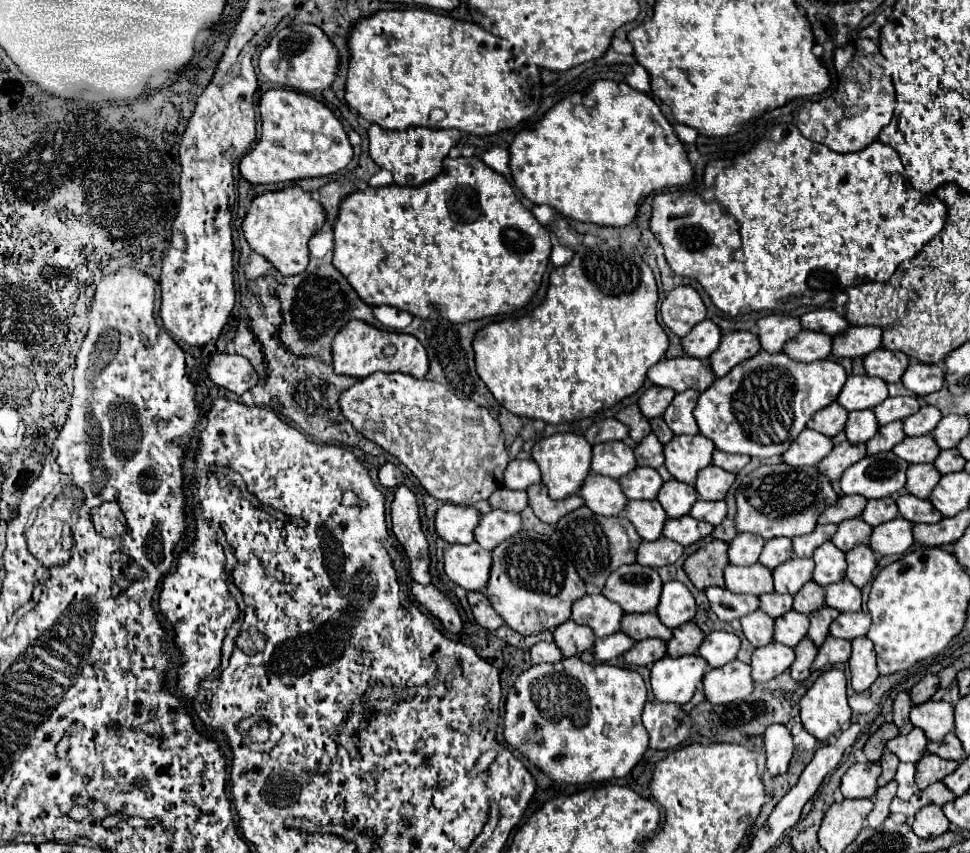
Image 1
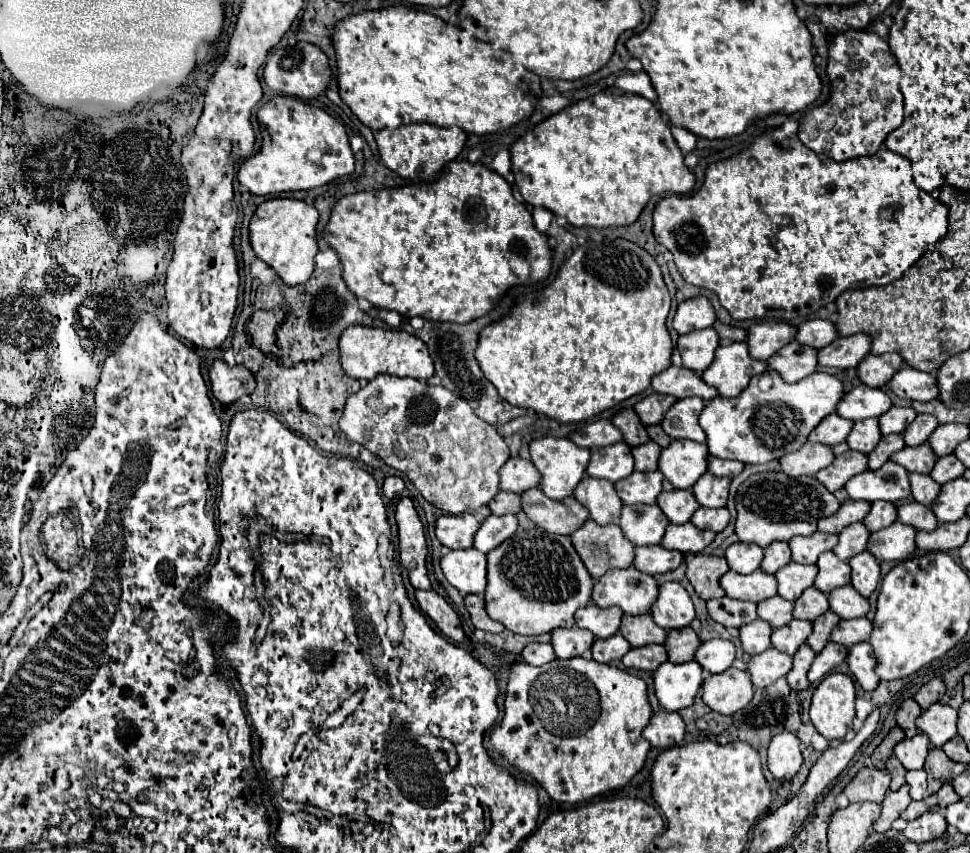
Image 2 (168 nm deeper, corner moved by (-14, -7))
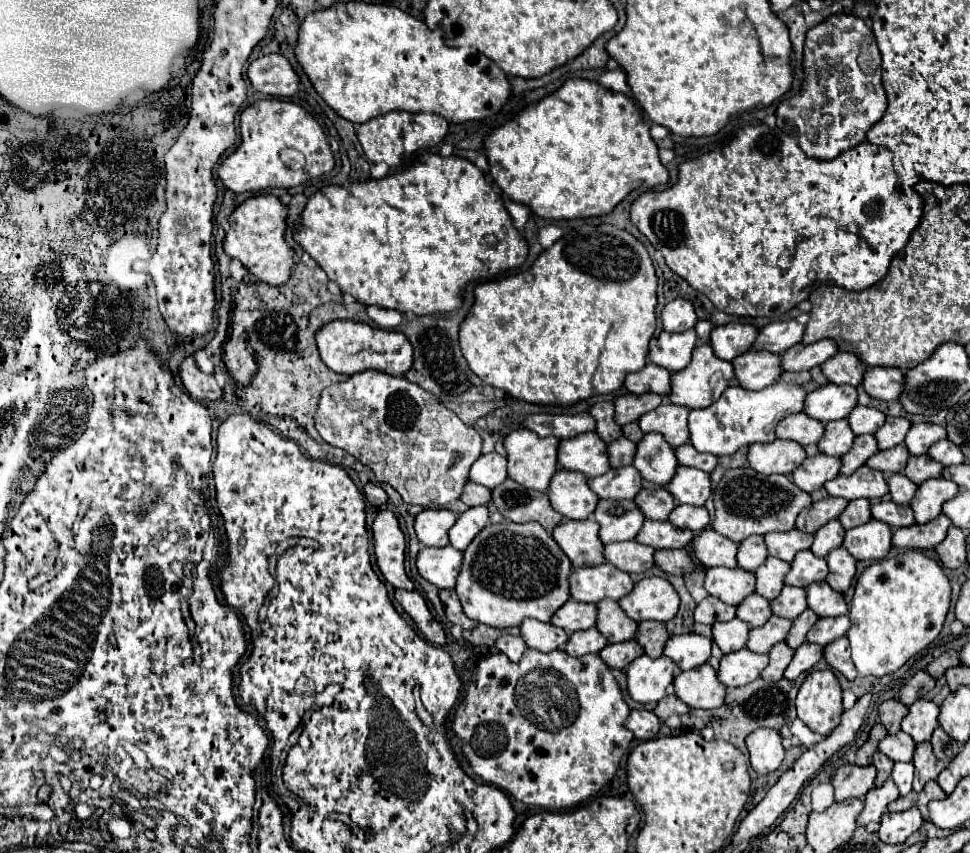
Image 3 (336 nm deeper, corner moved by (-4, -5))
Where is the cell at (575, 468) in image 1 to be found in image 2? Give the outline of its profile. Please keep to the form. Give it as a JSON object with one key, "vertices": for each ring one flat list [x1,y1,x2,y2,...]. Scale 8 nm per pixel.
{"vertices":[[552,436,534,438,530,440,528,446,530,446,532,464,540,472,538,488,552,500,562,500,562,498,572,496,574,486,586,476,586,462,590,460,590,450,576,446,568,438,552,438]]}

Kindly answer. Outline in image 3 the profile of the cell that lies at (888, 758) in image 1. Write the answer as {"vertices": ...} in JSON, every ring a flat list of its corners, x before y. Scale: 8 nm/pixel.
{"vertices":[[876,752,876,754,874,754,874,766,878,768,876,786,882,786,882,784,884,784,884,782,890,778,890,772,892,772,894,762,892,762,888,756,884,756,882,752]]}

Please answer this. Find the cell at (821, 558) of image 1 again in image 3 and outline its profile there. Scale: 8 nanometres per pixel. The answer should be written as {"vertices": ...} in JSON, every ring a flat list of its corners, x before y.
{"vertices":[[802,550,796,554,792,570,784,578,784,582,790,586,808,588,808,584,826,580,826,576,828,576,828,562,824,558,814,556,812,550]]}

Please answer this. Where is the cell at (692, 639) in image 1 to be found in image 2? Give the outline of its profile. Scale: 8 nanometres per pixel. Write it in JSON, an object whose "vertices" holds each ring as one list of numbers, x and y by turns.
{"vertices":[[678,628,678,630,668,630,666,632,666,652,668,660,674,664,690,662,694,658,694,648,700,646,700,640,692,628]]}

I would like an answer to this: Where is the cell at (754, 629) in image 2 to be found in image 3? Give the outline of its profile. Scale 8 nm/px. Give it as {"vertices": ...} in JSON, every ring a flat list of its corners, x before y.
{"vertices":[[736,618,728,620,728,622,716,622,712,626,712,638,724,654,746,648,748,632,750,632,750,626,744,624,742,620,736,620]]}

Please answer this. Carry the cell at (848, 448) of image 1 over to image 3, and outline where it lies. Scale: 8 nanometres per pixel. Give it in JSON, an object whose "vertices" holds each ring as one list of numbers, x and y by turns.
{"vertices":[[812,456,806,458,804,464,800,468,796,468,794,476,794,484,800,486,806,492,814,492,820,490,824,486,824,482,836,478,840,474,840,456]]}

